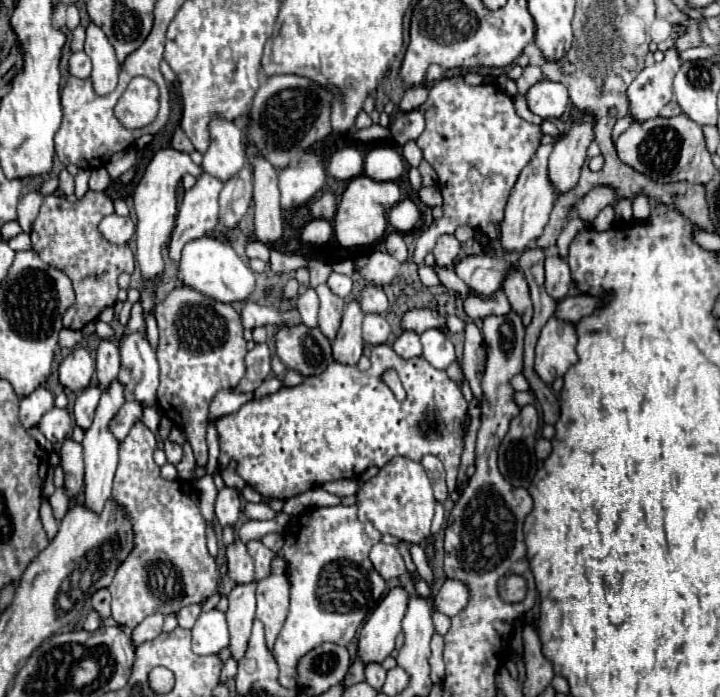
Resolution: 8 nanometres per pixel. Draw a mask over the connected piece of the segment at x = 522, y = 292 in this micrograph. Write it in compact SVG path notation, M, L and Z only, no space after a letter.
M512 272L506 280L504 280L504 294L508 296L512 310L516 314L520 314L524 326L530 324L532 320L532 300L530 300L530 290L528 284L524 280L524 276L520 272Z

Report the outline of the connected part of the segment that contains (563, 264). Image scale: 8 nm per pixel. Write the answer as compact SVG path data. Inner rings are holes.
M548 256L546 258L546 292L556 298L562 300L568 294L572 276L570 276L570 266L564 258L560 256Z

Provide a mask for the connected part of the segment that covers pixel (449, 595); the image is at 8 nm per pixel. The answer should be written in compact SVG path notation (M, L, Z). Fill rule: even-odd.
M446 580L440 592L434 596L434 608L446 616L456 616L468 604L468 596L470 592L464 582Z

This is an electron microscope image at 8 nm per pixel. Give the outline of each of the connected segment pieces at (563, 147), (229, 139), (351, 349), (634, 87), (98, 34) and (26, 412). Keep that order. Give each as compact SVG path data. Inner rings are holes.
M582 116L566 136L554 142L554 150L548 160L548 176L556 188L556 194L566 194L576 186L580 168L586 162L588 144L592 140L592 118Z
M214 118L210 124L212 144L204 154L202 168L206 174L226 182L246 166L246 154L242 144L242 130L224 118Z
M350 300L344 308L342 326L338 330L338 336L332 342L332 356L336 362L358 364L362 356L362 348L364 348L362 320L364 320L364 312L360 310L360 302Z
M670 48L664 54L666 56L660 64L646 66L626 90L630 116L634 118L634 122L646 122L658 118L660 110L672 98L672 80L682 60L678 58L676 48Z
M90 24L86 28L86 42L84 52L92 60L92 88L98 96L106 96L116 88L120 66L116 62L116 54L112 50L112 44L108 42L106 34L96 26Z
M42 386L36 392L32 392L30 396L20 400L20 424L28 430L28 428L36 428L40 424L40 418L54 408L54 396Z

